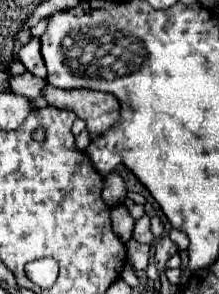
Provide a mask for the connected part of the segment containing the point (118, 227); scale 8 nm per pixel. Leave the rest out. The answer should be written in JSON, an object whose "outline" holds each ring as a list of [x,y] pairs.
{"outline":[[[119,205],[115,209],[111,209],[111,221],[113,221],[113,231],[115,235],[127,243],[131,239],[133,227],[135,227],[135,219],[129,215],[129,209],[125,205]]]}

